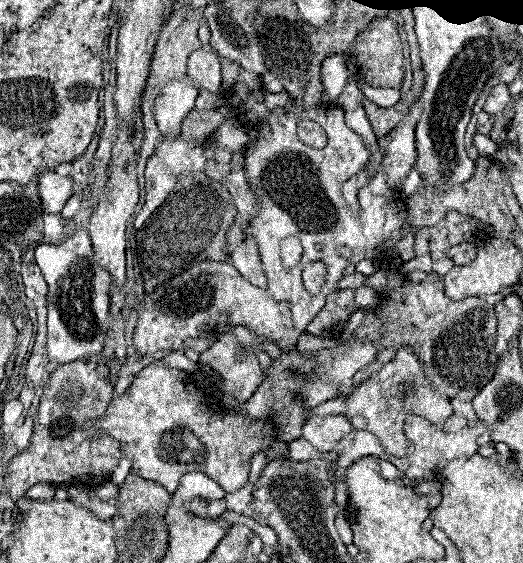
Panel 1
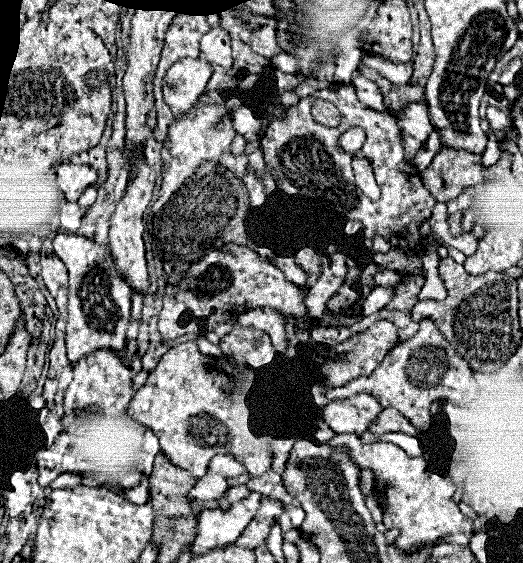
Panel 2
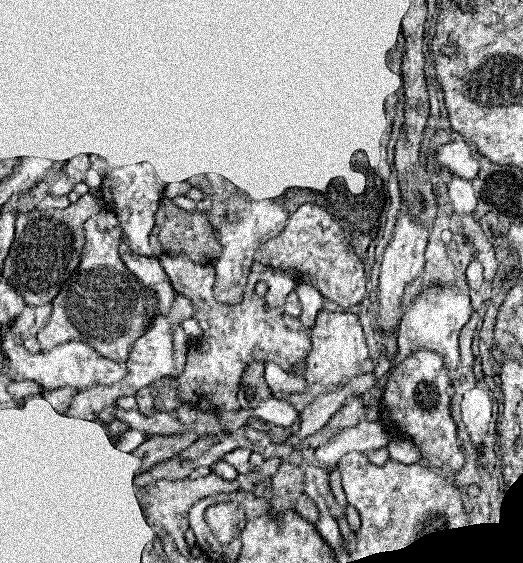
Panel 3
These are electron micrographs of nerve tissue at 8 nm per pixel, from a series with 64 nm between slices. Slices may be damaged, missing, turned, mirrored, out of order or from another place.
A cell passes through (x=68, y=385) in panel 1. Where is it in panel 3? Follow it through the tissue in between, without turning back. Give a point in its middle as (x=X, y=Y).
(x=415, y=398)

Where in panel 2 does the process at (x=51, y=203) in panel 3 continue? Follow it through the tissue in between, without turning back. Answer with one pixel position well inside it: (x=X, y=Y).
(x=503, y=248)

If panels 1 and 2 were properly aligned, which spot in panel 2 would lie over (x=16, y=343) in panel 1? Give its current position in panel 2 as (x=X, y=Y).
(x=37, y=334)

